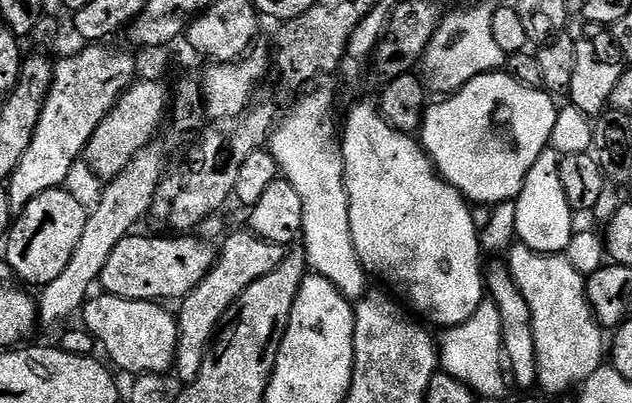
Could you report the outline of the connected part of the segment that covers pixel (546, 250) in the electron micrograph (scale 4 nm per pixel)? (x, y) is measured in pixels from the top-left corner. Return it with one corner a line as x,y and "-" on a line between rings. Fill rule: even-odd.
545,148
536,158
536,166
528,170
528,178
524,178
524,186
518,199
513,201
514,232
517,243
526,245
533,252
543,254
565,253
568,242
572,242
576,231
576,214
568,206
568,198
564,198
564,186
560,183
560,162
562,157
554,148

